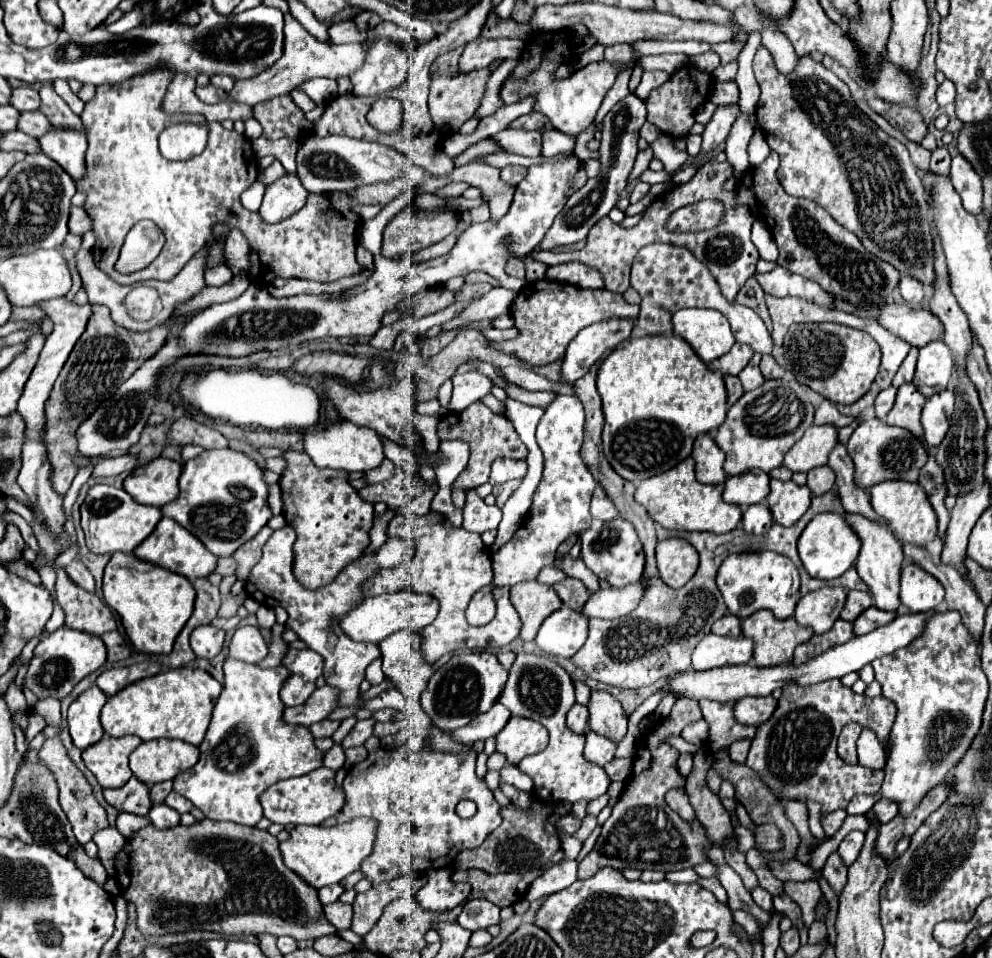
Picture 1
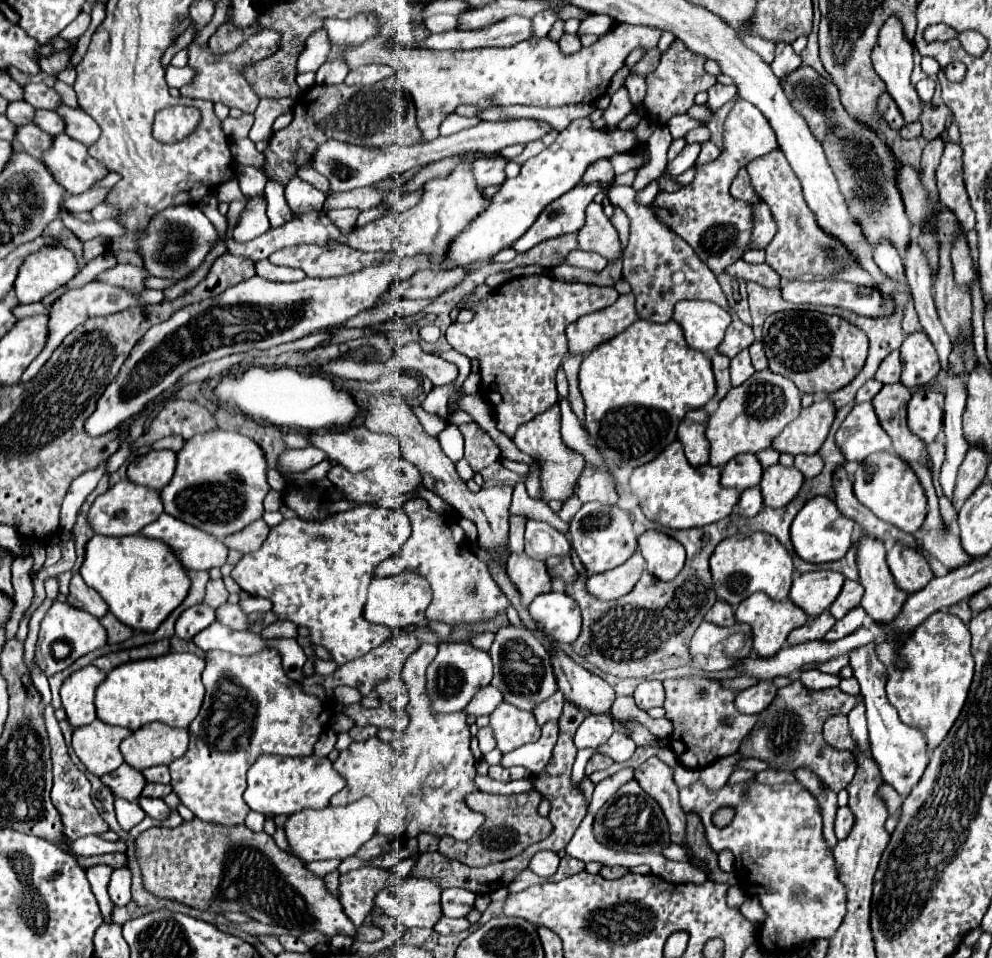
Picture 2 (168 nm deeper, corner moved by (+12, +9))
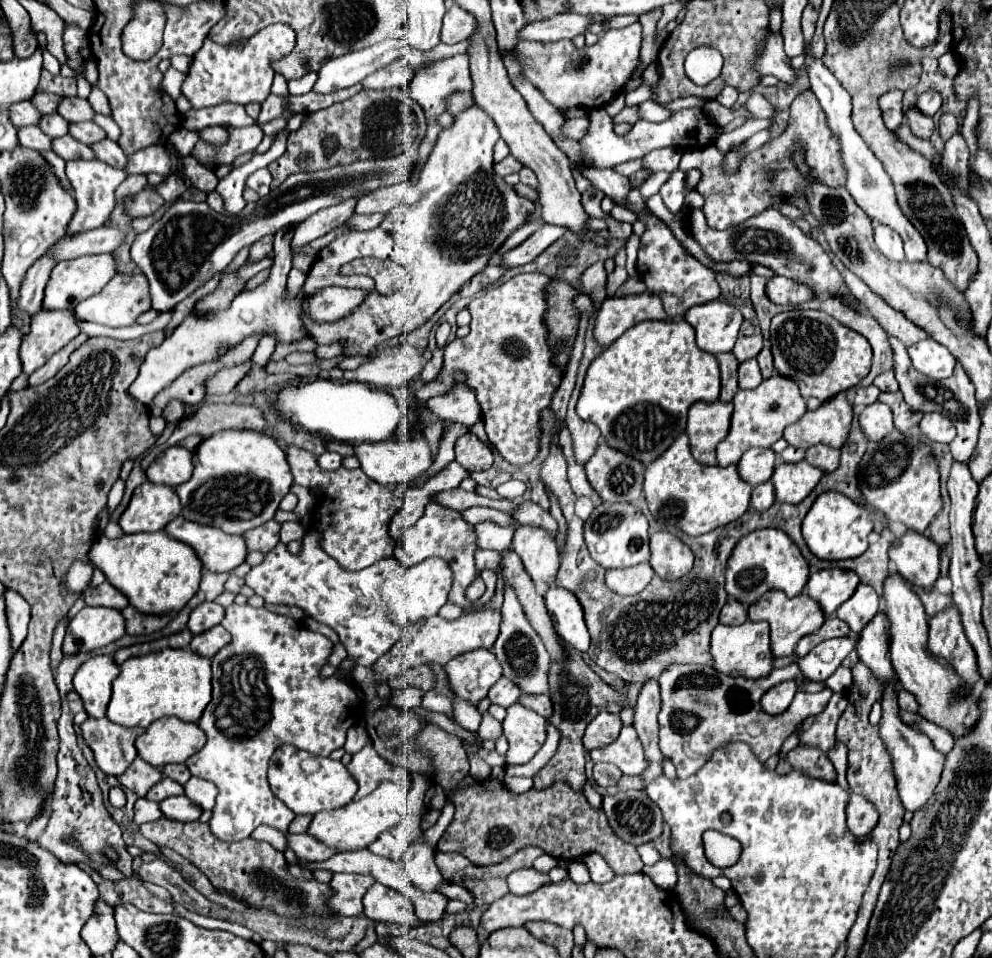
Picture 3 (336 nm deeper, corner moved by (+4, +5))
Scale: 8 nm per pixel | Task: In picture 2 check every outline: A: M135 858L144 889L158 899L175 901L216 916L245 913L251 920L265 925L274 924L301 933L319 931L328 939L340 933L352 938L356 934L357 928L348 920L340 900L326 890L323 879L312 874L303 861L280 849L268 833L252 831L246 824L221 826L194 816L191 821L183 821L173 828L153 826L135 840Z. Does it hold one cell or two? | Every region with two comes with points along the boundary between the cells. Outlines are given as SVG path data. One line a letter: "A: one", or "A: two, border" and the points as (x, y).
A: one

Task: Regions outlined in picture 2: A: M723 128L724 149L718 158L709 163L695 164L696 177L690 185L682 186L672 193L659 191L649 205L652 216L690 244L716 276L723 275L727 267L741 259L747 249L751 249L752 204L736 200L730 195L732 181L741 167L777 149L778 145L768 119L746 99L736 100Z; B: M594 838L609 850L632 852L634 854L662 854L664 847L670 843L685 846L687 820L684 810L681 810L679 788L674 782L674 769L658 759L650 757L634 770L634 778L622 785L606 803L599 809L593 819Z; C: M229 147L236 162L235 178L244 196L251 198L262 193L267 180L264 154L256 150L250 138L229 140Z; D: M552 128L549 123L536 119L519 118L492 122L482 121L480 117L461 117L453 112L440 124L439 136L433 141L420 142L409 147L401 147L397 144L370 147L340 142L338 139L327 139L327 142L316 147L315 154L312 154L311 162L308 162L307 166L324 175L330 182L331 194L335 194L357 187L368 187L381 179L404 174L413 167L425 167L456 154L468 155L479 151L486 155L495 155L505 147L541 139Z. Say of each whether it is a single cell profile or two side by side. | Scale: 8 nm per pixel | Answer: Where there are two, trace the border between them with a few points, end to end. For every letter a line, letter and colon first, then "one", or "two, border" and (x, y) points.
A: one
B: two, border (633, 778), (660, 807), (667, 820), (670, 840), (672, 842)
C: two, border (236, 165), (248, 164), (254, 166), (265, 175)
D: two, border (482, 121), (457, 132), (439, 136)

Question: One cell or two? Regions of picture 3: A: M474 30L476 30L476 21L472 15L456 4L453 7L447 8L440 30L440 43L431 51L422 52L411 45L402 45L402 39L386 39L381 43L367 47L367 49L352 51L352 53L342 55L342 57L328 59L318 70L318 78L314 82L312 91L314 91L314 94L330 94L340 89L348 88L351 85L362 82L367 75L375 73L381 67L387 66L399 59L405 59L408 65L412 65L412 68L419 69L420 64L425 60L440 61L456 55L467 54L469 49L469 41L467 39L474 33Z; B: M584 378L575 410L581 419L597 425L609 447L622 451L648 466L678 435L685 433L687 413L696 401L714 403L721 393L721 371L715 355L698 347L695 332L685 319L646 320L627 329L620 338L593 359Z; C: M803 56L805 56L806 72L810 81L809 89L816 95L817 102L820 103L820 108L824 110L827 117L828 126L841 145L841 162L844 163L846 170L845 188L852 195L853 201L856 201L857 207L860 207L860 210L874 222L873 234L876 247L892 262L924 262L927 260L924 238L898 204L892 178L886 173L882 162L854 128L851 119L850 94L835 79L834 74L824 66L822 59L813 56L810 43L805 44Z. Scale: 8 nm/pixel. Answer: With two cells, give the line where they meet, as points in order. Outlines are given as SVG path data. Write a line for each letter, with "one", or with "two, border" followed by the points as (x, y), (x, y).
A: two, border (466, 40), (449, 45), (440, 42)
B: one
C: two, border (874, 224), (886, 224), (899, 236), (905, 260)

